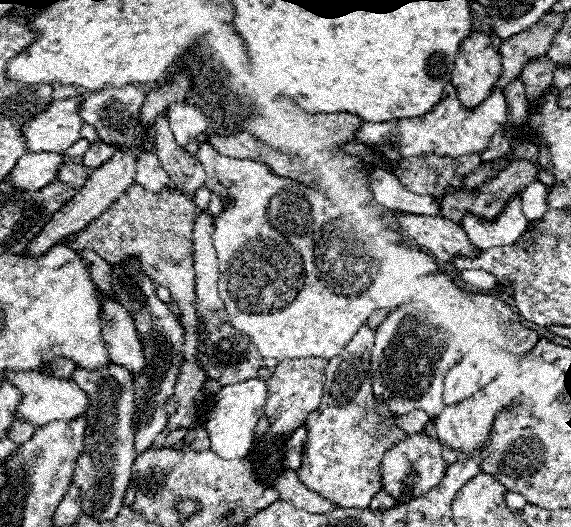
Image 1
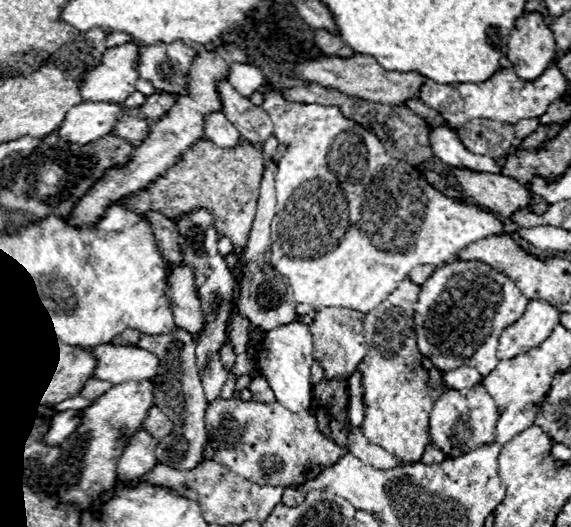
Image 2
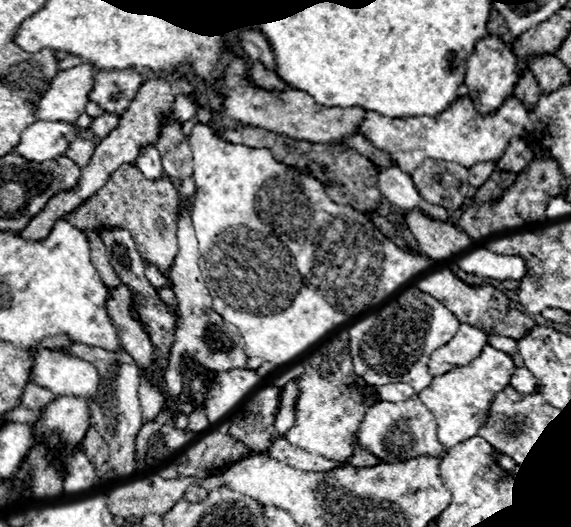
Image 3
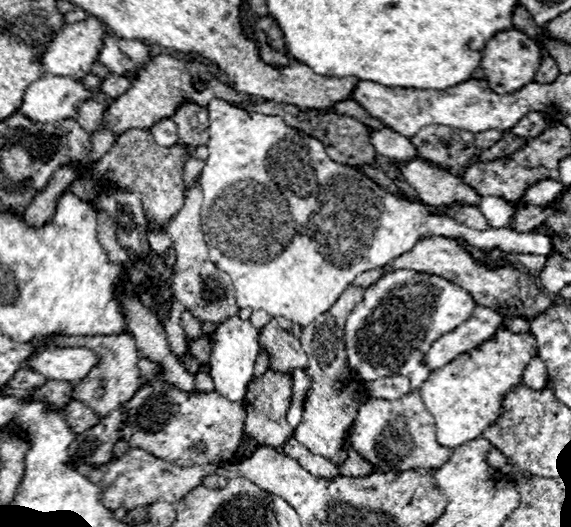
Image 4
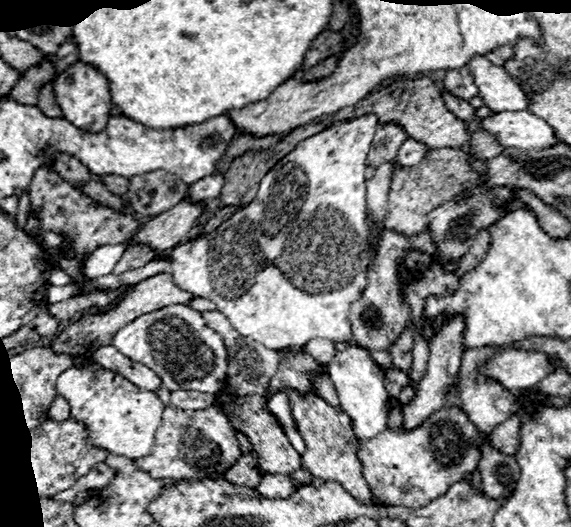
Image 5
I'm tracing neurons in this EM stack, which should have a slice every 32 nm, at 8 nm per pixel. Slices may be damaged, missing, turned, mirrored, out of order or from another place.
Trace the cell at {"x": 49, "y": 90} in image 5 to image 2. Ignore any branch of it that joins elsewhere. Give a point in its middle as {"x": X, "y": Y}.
{"x": 570, "y": 65}

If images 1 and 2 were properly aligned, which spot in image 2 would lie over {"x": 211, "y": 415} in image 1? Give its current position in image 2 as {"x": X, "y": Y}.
{"x": 265, "y": 364}

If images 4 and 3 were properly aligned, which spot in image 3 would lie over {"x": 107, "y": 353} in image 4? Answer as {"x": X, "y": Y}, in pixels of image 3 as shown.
{"x": 111, "y": 373}

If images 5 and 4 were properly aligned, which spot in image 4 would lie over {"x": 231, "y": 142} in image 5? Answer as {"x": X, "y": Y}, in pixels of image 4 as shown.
{"x": 354, "y": 104}

